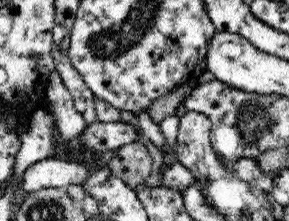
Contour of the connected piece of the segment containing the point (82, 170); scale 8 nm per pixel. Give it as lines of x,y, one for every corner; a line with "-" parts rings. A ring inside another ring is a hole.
47,157
23,172
23,190
31,193
43,188
79,185
92,172
90,165

